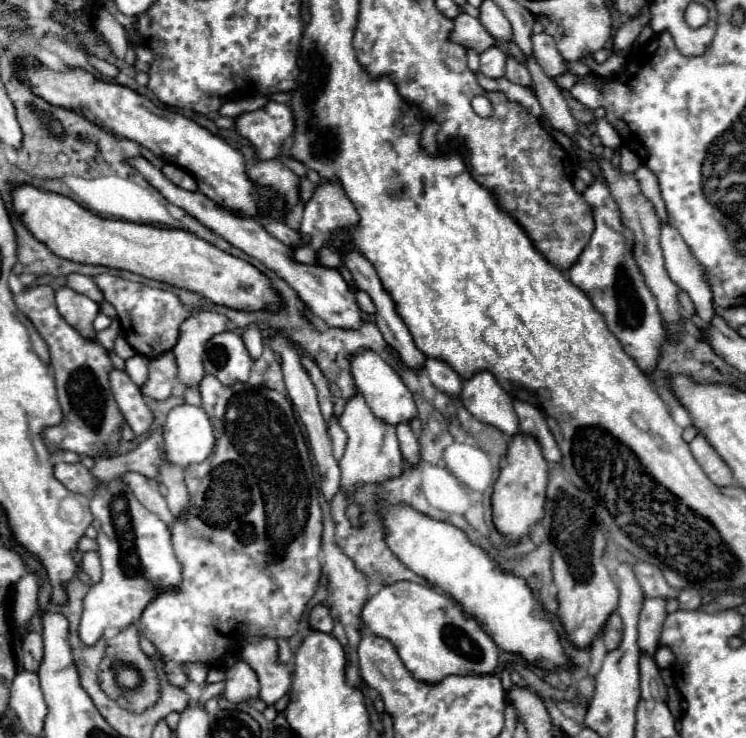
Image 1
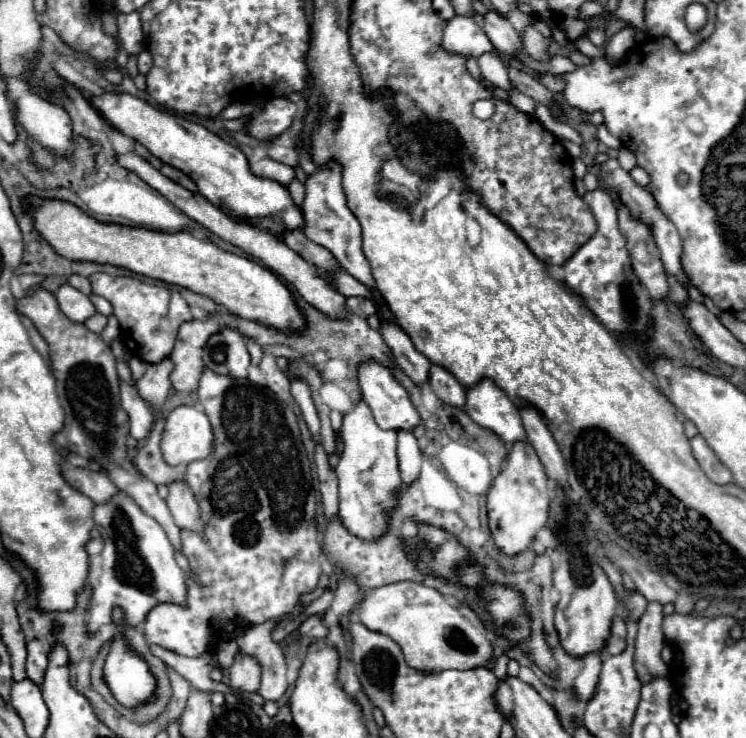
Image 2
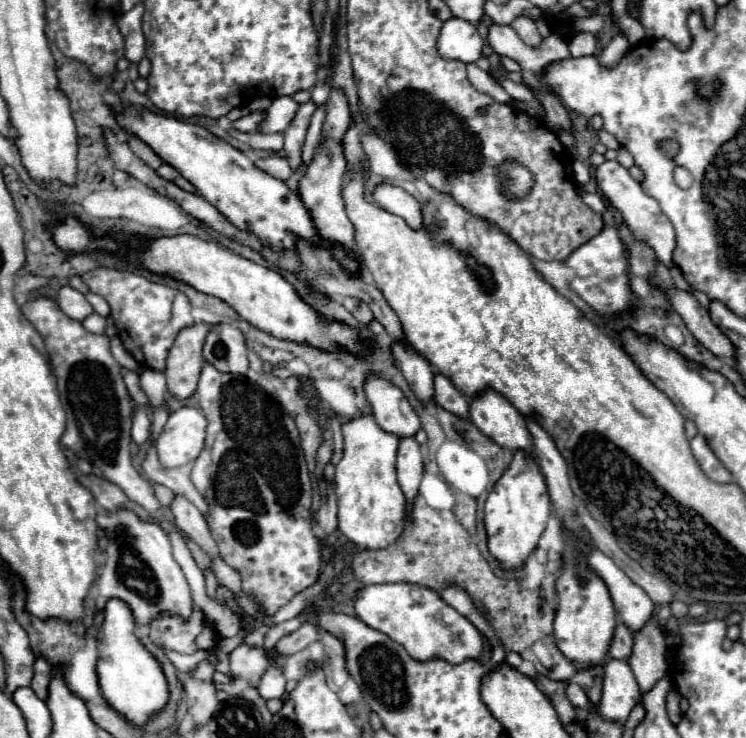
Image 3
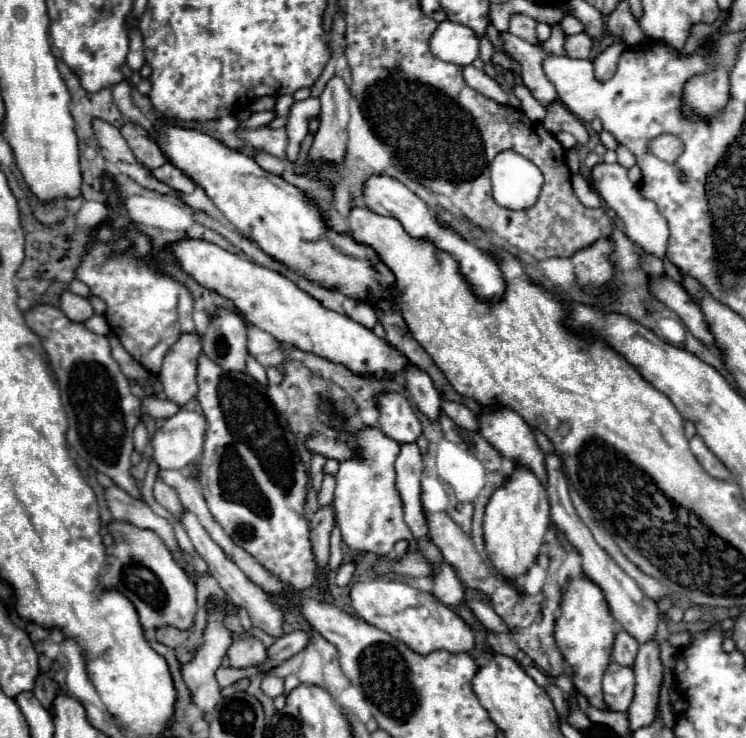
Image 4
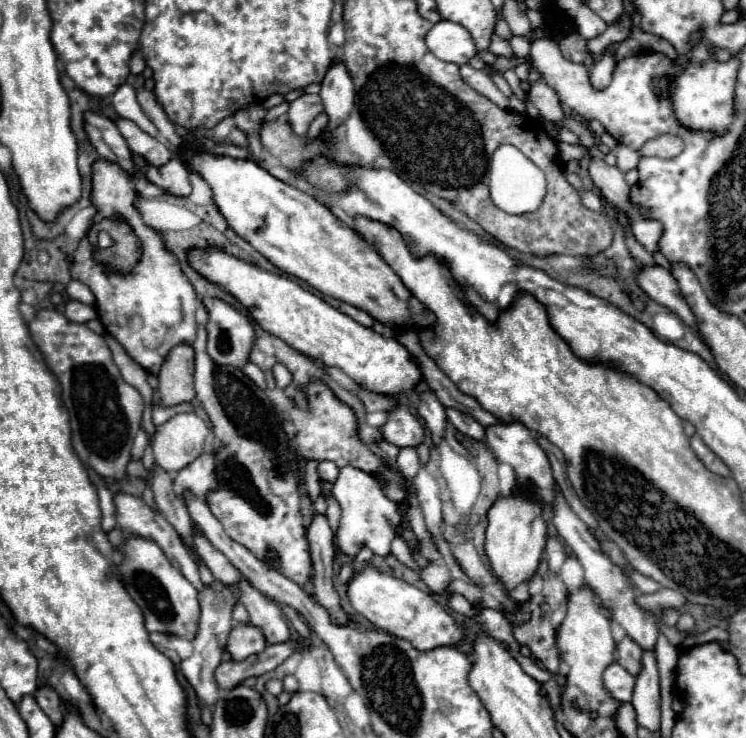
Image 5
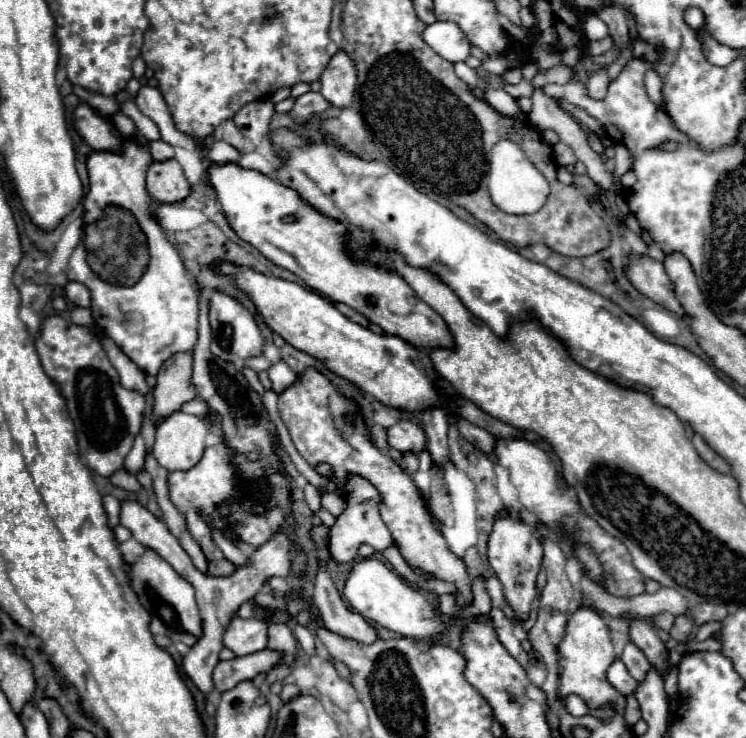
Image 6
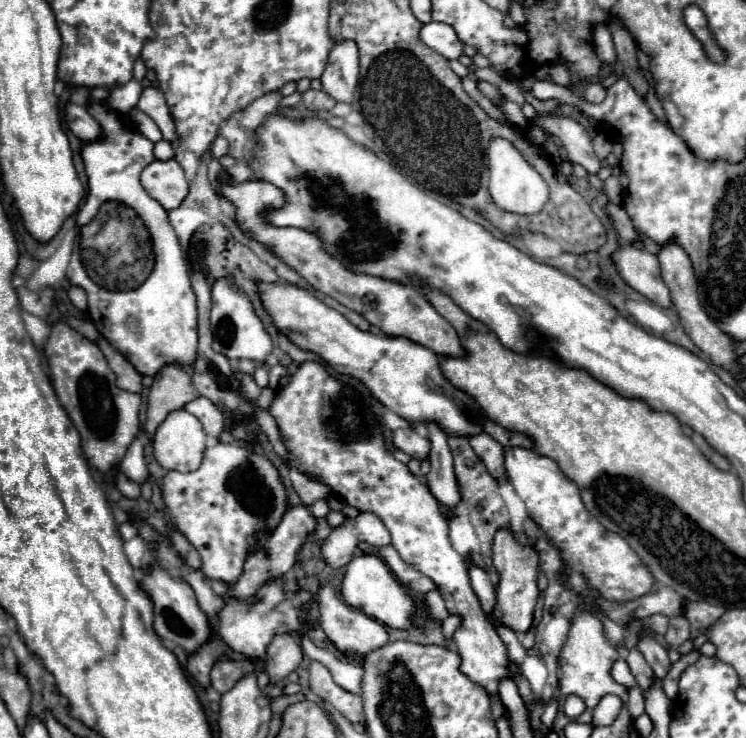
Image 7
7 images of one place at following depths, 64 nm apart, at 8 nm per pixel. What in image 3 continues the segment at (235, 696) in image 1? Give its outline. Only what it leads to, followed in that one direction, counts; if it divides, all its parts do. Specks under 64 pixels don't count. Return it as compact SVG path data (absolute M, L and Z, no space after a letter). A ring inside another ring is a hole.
M240 644L230 654L230 676L234 680L244 680L248 686L256 688L266 668L268 660L260 648L248 648L246 644Z

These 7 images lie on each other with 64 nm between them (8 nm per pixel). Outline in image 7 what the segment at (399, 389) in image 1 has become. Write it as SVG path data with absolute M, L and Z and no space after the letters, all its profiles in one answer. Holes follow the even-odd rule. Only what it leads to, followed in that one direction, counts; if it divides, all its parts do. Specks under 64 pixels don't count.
M398 428L392 432L392 444L406 452L408 456L416 458L416 460L422 460L428 456L430 452L430 442L426 438L422 438L420 434L416 434L414 428Z

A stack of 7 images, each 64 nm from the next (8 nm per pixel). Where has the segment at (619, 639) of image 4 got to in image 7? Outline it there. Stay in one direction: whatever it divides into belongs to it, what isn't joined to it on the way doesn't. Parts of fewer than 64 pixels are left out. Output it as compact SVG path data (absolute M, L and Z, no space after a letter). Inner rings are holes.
M632 648L632 650L628 652L628 656L626 656L626 662L628 662L628 666L630 666L630 670L632 670L632 674L634 674L638 686L640 686L642 690L646 690L646 688L652 684L652 680L654 680L654 672L652 672L652 668L648 666L648 662L644 660L644 656L642 656L636 648Z

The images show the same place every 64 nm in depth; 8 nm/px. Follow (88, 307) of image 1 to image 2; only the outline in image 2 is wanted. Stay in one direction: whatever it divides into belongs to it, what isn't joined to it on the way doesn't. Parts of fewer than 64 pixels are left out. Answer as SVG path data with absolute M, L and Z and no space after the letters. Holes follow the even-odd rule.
M70 284L60 286L60 290L56 292L56 300L58 300L58 306L64 312L64 316L76 324L86 322L88 318L92 318L96 314L96 308L90 302L90 298L84 296L80 290L72 288Z

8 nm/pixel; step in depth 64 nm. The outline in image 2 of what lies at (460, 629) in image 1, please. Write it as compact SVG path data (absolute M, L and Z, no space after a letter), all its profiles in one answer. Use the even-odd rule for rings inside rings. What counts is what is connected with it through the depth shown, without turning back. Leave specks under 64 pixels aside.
M396 582L374 588L360 602L358 616L368 630L390 636L402 648L408 666L418 672L472 670L488 666L492 660L494 648L486 638L486 630L468 620L438 590L416 582Z

